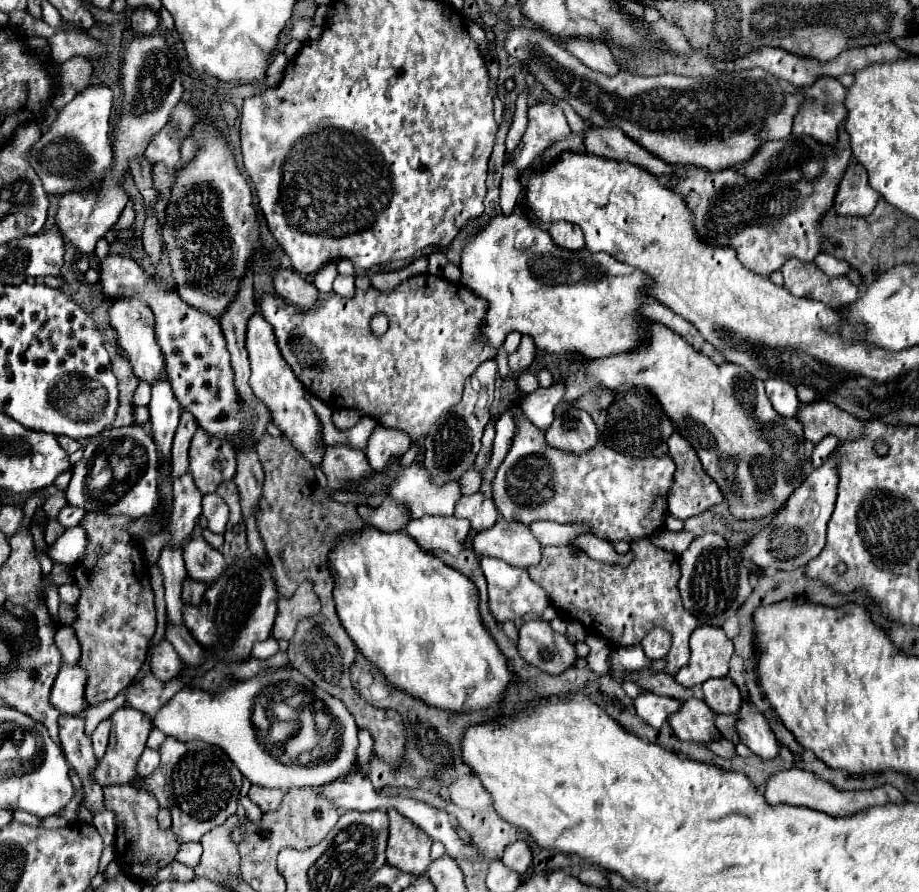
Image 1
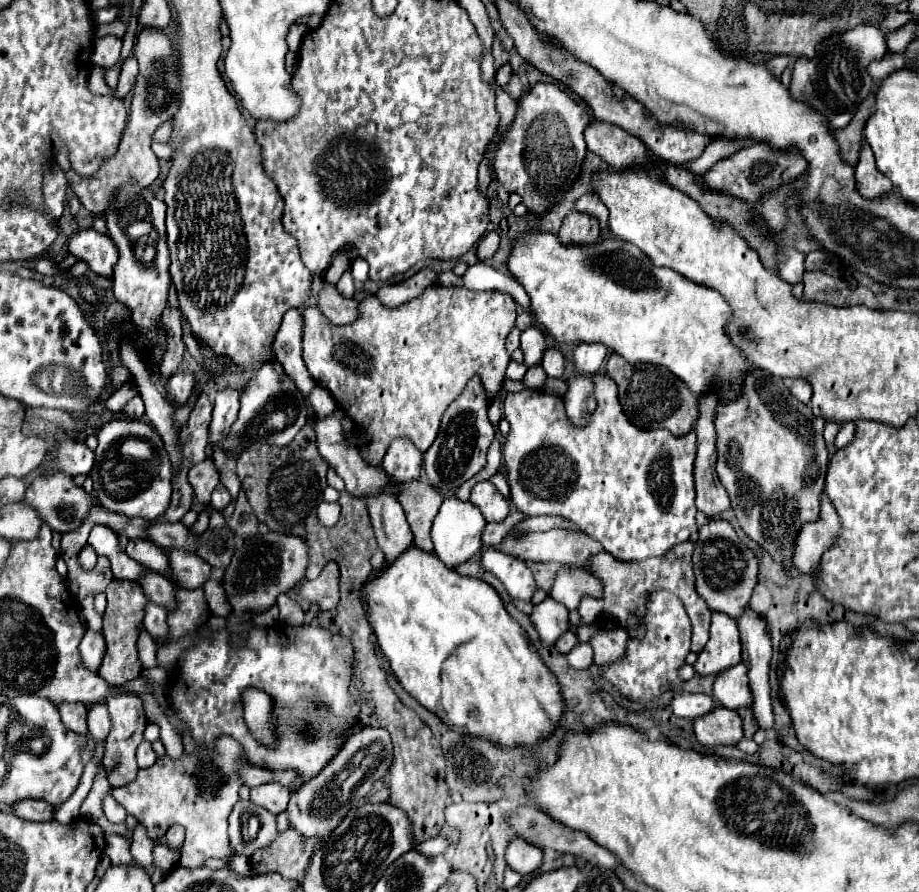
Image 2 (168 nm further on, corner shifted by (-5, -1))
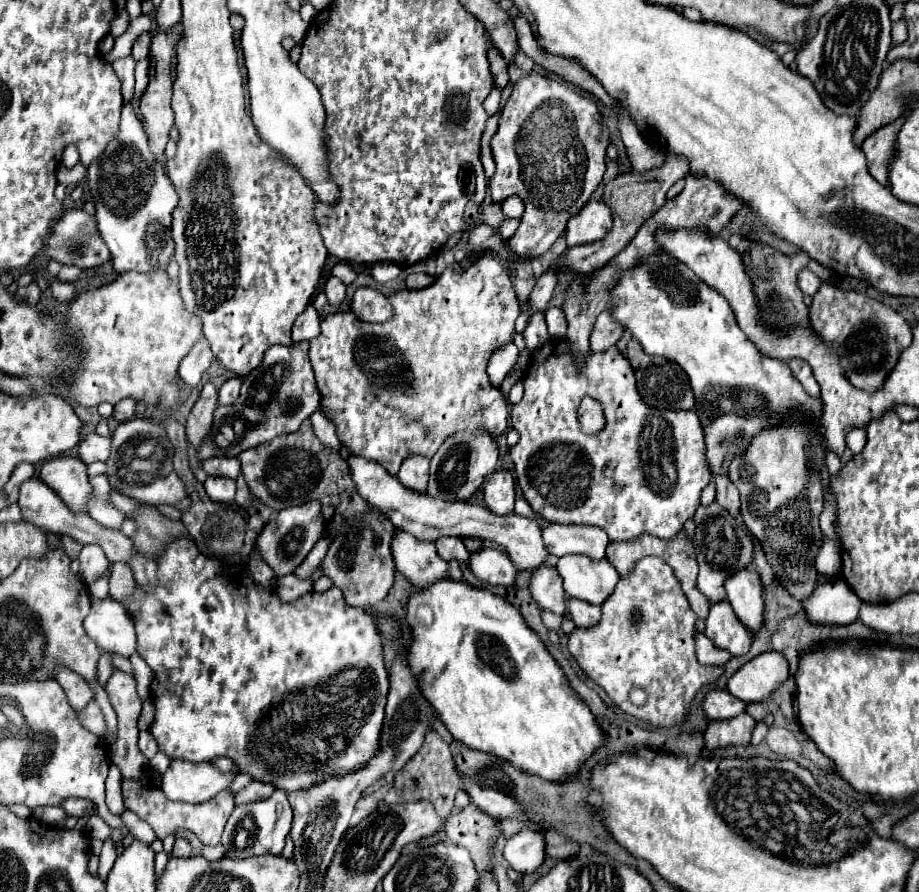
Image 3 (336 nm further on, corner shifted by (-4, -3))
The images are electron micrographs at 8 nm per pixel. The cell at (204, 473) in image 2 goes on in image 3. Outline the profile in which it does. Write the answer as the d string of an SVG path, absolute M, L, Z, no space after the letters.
M211 457L201 463L201 467L207 471L207 475L221 475L221 477L231 477L237 479L241 473L241 461L237 457Z

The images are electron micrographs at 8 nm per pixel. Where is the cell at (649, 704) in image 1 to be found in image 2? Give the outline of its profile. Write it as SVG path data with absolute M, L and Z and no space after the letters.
M676 693L668 705L672 715L682 719L696 719L714 709L714 699L702 693Z

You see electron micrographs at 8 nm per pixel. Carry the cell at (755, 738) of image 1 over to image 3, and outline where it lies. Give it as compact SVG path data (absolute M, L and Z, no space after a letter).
M753 569L737 571L725 579L725 591L741 623L757 633L763 623L763 583L759 575Z

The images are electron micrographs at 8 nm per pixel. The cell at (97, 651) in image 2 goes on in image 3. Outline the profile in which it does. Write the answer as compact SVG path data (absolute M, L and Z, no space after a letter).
M113 597L93 599L91 613L85 619L87 635L103 651L115 651L123 657L135 653L135 627L127 617L127 611Z

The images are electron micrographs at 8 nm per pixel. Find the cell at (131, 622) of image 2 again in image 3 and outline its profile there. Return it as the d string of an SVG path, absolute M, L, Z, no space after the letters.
M103 655L103 657L99 659L99 665L97 665L97 681L99 681L101 685L105 685L105 683L107 683L107 679L111 677L111 673L113 673L111 659L109 659L107 655Z

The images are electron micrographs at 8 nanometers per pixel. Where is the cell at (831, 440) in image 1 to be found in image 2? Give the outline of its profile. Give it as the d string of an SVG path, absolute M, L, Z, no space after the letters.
M842 423L840 431L838 431L838 435L836 435L834 445L836 445L836 449L842 449L842 447L846 447L852 439L854 439L854 423Z

